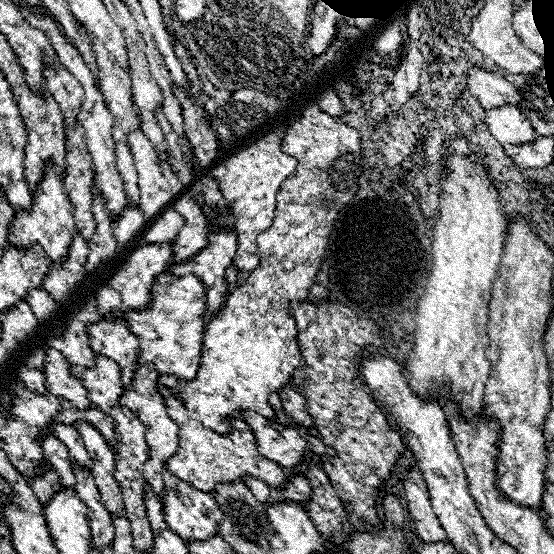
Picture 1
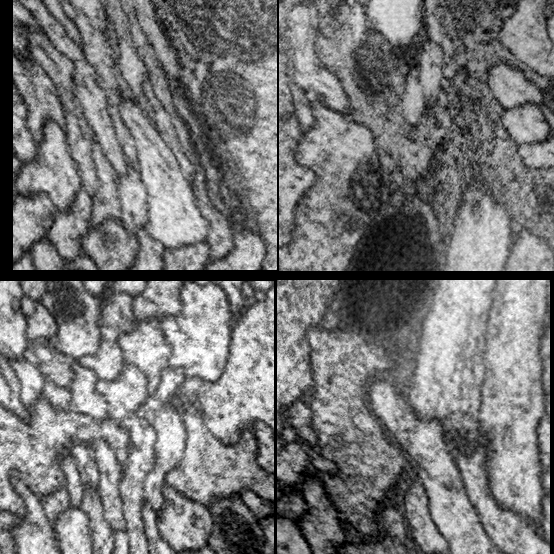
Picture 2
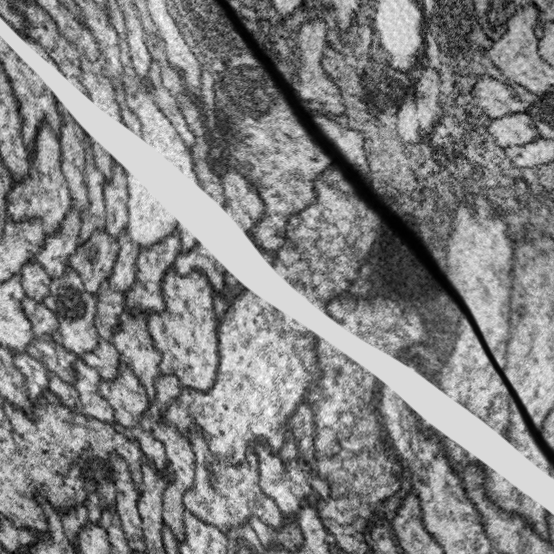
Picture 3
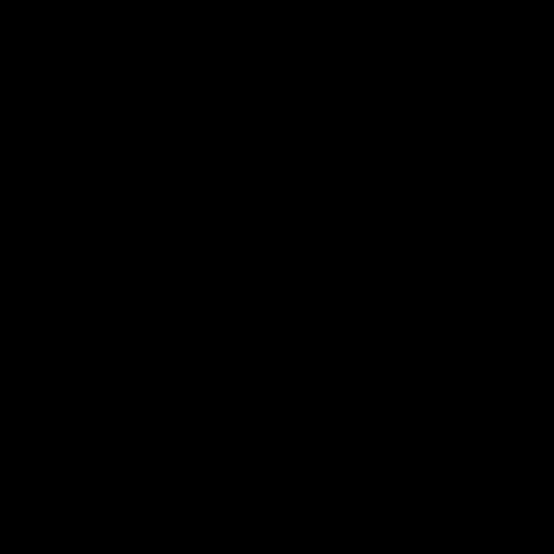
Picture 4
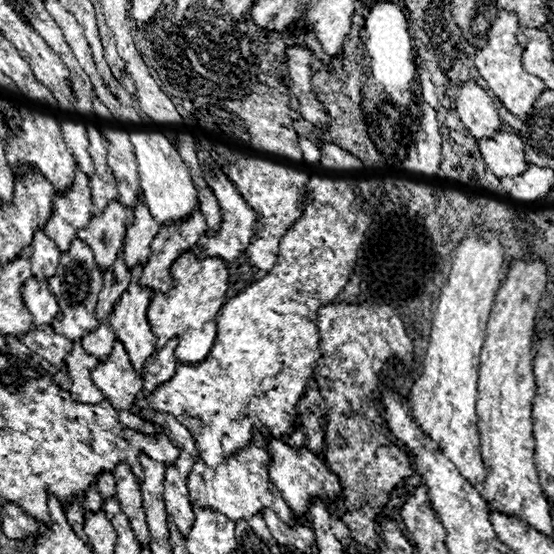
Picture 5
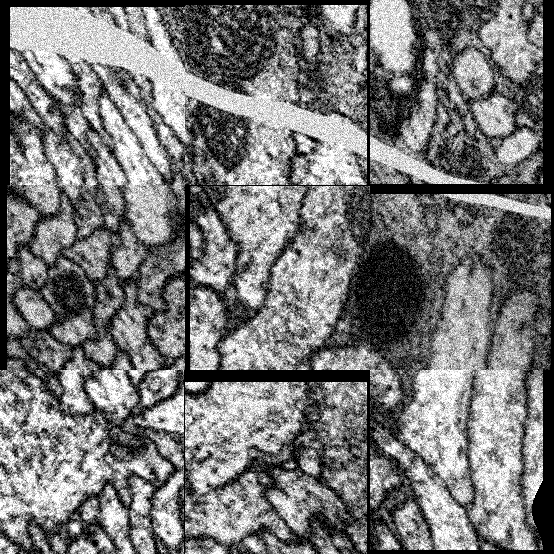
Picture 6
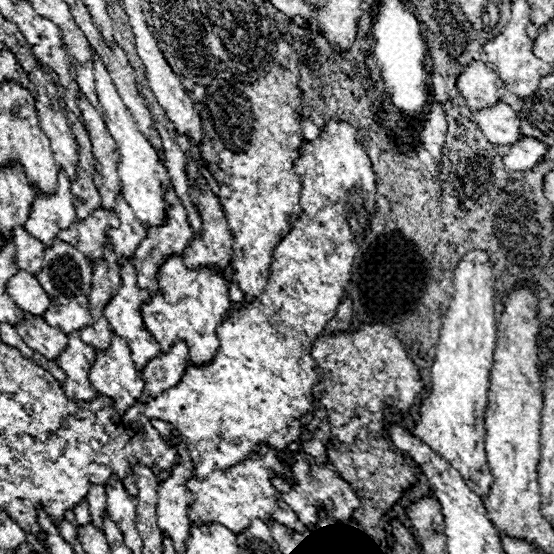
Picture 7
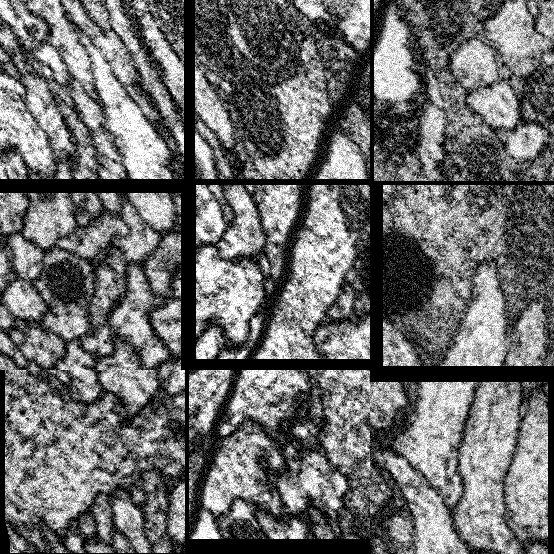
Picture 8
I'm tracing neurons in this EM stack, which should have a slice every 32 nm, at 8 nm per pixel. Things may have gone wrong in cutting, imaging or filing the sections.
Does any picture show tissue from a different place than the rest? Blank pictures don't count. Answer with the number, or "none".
none

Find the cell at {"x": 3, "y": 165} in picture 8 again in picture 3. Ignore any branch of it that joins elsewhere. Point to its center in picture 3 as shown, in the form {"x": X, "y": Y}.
{"x": 0, "y": 260}

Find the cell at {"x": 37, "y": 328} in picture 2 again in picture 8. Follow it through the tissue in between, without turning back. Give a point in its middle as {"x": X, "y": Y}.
{"x": 20, "y": 299}

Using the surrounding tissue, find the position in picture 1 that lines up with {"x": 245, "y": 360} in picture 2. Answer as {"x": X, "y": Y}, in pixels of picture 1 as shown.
{"x": 222, "y": 352}

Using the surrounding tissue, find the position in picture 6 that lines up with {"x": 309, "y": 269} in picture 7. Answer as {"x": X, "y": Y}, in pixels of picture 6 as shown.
{"x": 309, "y": 284}

